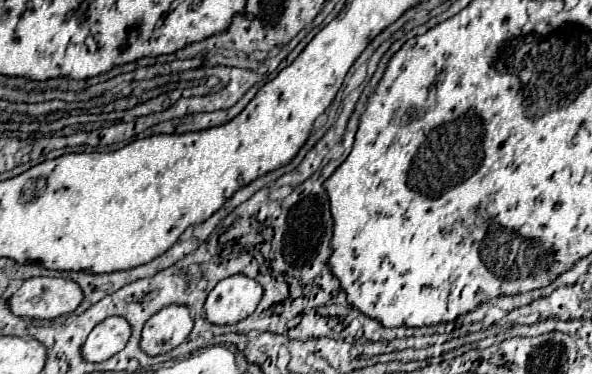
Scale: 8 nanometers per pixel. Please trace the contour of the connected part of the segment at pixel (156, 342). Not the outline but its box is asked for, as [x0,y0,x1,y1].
[141,305,193,357]

